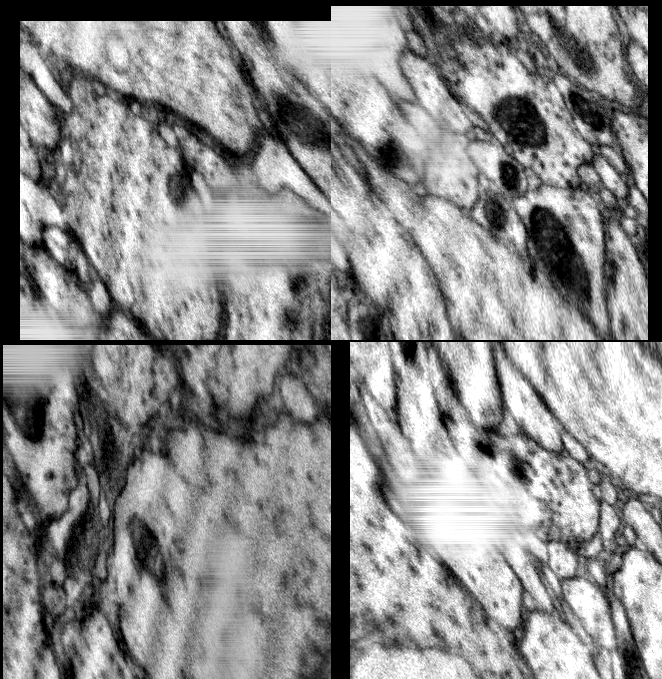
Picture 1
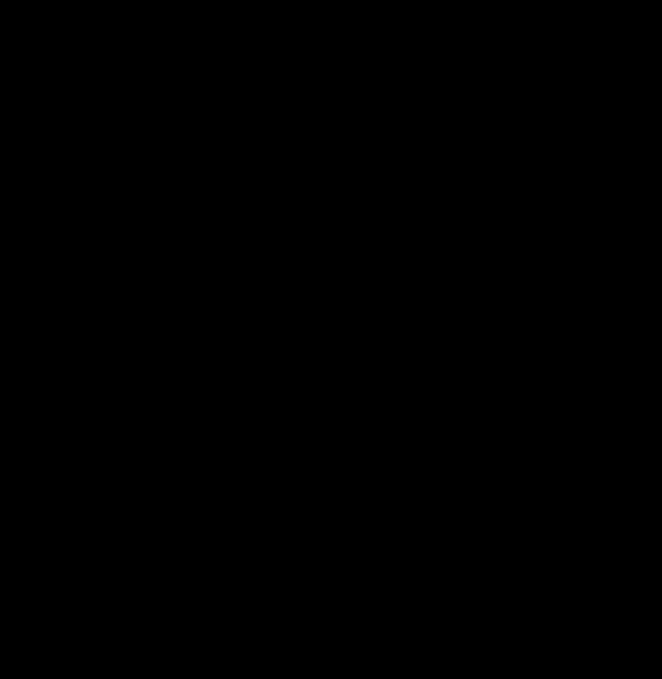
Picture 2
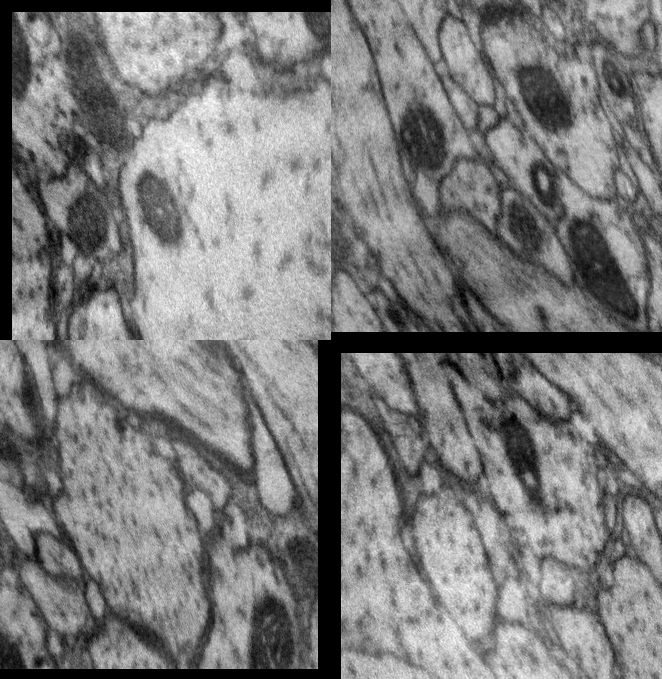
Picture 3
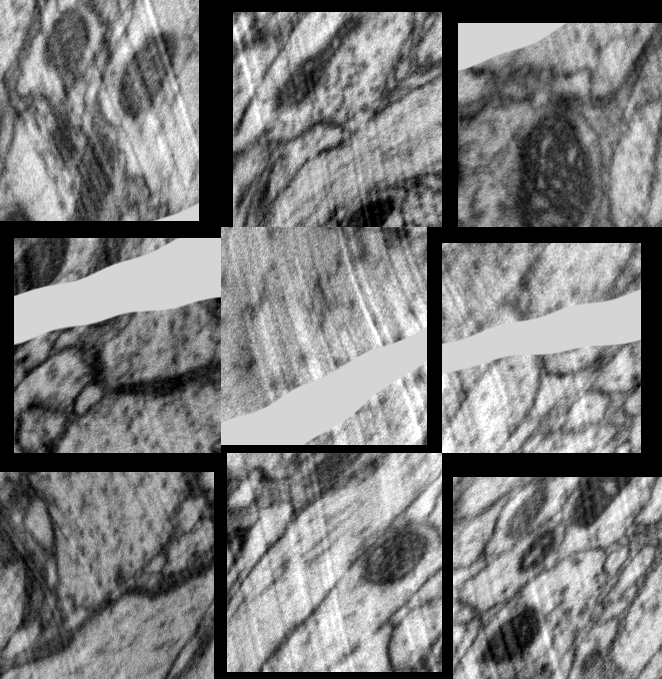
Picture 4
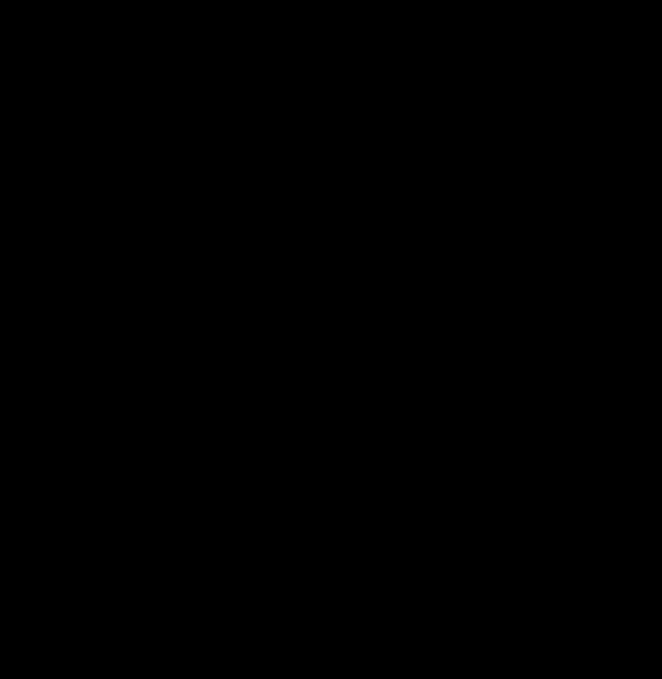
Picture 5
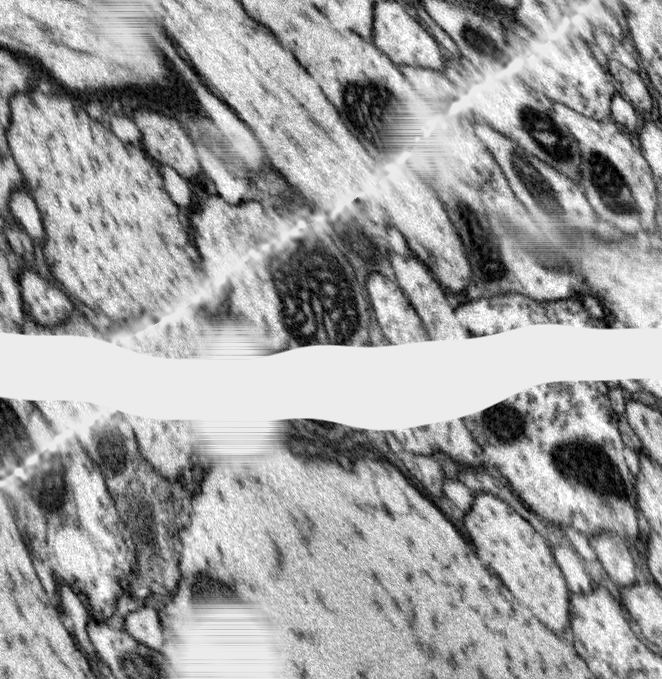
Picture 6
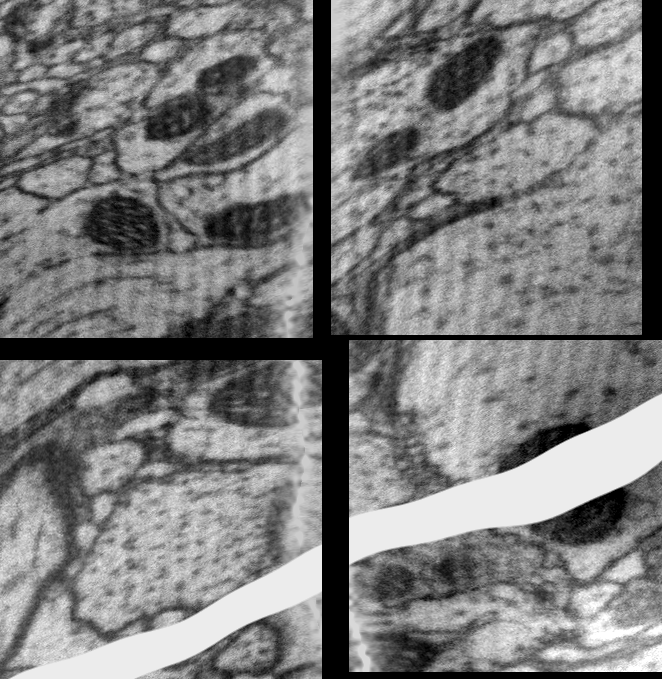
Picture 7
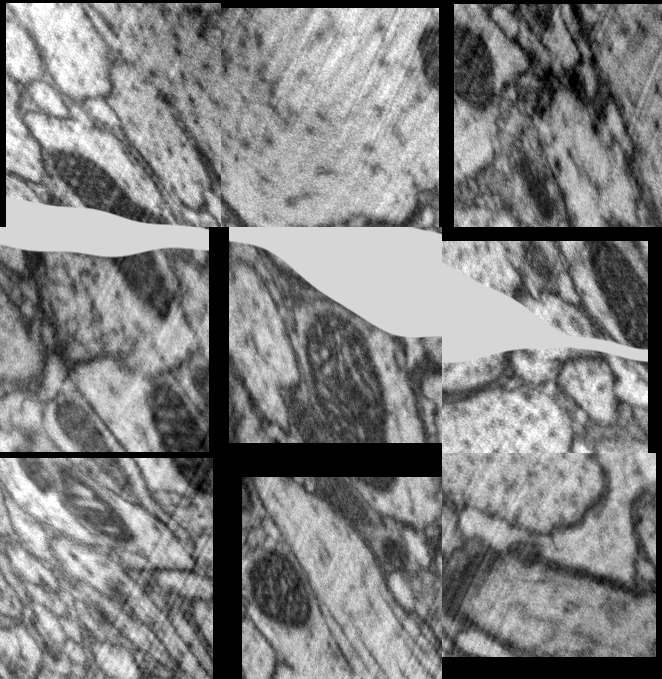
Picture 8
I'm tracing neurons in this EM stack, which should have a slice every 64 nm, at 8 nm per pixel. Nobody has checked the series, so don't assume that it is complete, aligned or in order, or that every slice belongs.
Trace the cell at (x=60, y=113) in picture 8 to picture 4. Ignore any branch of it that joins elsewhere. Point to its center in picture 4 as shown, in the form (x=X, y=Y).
(x=587, y=410)

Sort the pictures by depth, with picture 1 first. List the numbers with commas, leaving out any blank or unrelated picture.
1, 3, 4, 6, 7, 8

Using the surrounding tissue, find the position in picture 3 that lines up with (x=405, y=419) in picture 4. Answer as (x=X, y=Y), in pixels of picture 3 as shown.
(x=381, y=529)

